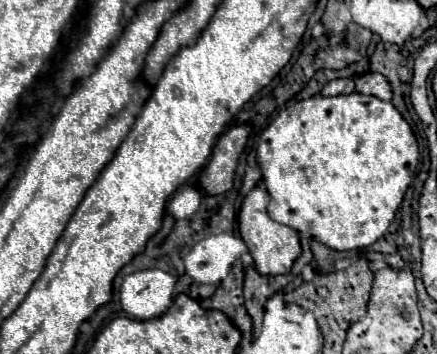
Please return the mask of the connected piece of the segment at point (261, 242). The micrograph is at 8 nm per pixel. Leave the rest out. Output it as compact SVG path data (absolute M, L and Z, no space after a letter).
M255 187L243 199L243 205L241 205L241 211L239 211L239 235L245 241L249 253L255 261L255 269L261 275L287 275L291 271L295 259L301 255L299 237L291 227L281 225L267 215L267 209L265 209L267 199L265 197L267 197L267 193L263 189Z

